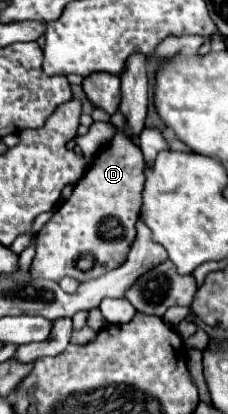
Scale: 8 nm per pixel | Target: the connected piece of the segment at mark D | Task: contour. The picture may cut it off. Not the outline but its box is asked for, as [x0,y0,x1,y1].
[31,131,145,281]

